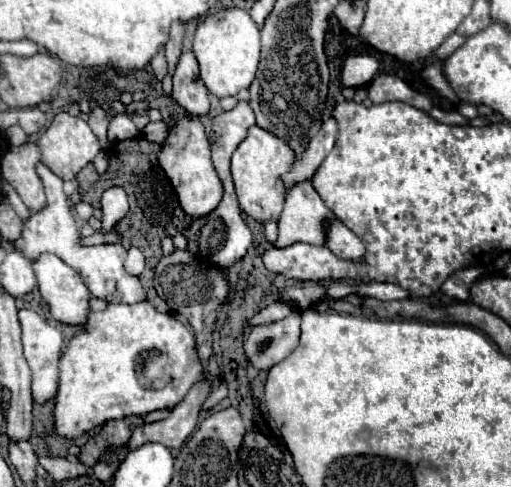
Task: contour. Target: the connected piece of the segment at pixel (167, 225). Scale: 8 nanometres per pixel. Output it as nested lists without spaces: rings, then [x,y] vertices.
[[[127,139],[127,141],[121,141],[119,145],[115,145],[109,153],[109,169],[105,175],[97,175],[95,173],[95,179],[93,179],[93,171],[91,171],[91,165],[87,165],[79,175],[77,175],[77,183],[79,183],[79,191],[83,193],[83,201],[91,203],[91,197],[93,195],[99,195],[103,189],[107,187],[115,187],[115,185],[121,185],[125,189],[125,193],[129,195],[129,215],[123,217],[115,229],[121,233],[123,237],[123,245],[129,247],[129,245],[137,245],[143,253],[145,253],[145,259],[147,259],[147,267],[145,267],[145,273],[139,277],[145,291],[147,291],[147,301],[161,313],[169,313],[169,307],[163,299],[159,299],[159,295],[155,293],[153,289],[153,273],[155,273],[155,265],[159,263],[159,259],[163,257],[161,253],[161,239],[163,237],[173,237],[177,233],[183,233],[189,225],[191,225],[191,217],[181,209],[179,205],[179,199],[173,191],[173,185],[169,183],[167,175],[163,173],[163,169],[155,163],[157,161],[157,153],[159,153],[161,145],[157,143],[149,143],[147,139]]]

